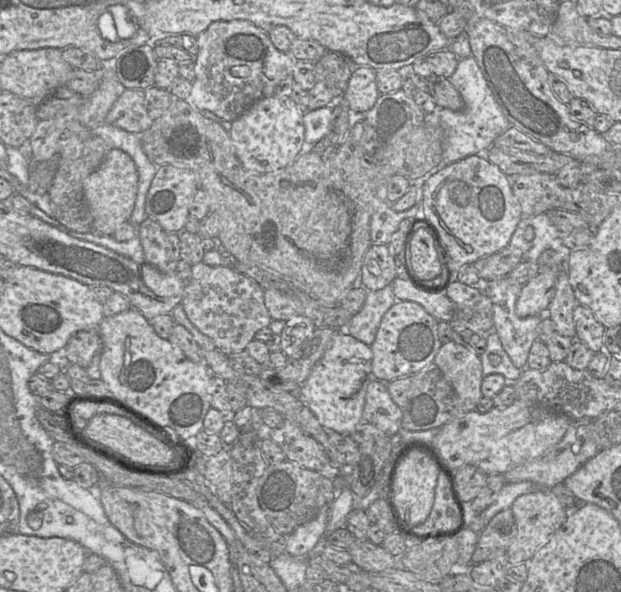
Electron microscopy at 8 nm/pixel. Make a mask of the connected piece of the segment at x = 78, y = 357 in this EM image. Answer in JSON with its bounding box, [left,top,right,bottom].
[61,330,101,369]

